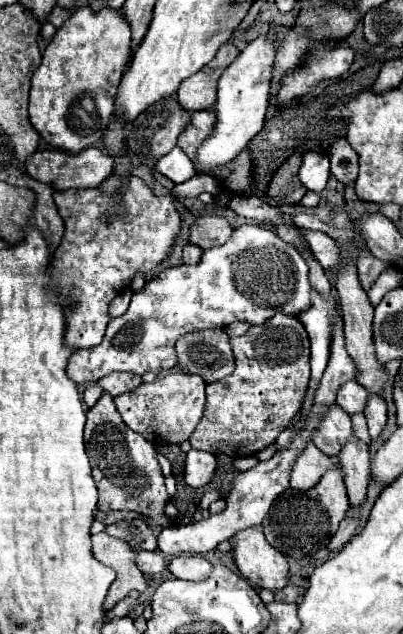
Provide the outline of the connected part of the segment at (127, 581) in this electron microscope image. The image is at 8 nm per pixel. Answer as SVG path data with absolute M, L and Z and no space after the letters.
M105 531L93 535L91 539L93 539L93 555L103 565L109 565L117 571L117 579L111 583L105 599L107 611L113 609L121 599L125 599L133 587L139 587L141 593L147 589L147 581L135 563L135 549L129 549L129 543L105 535Z

